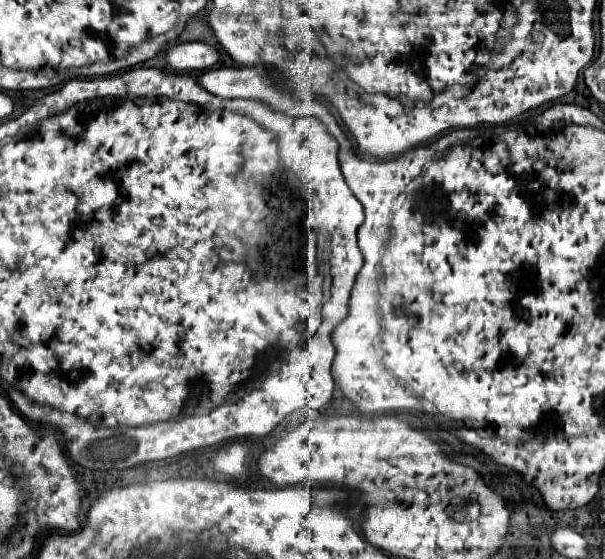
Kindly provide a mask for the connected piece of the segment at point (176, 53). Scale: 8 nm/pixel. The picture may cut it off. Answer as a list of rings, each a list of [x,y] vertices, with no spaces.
[[[202,41],[192,43],[180,43],[166,53],[168,65],[176,73],[192,73],[192,71],[204,71],[210,69],[220,59],[220,53]]]

